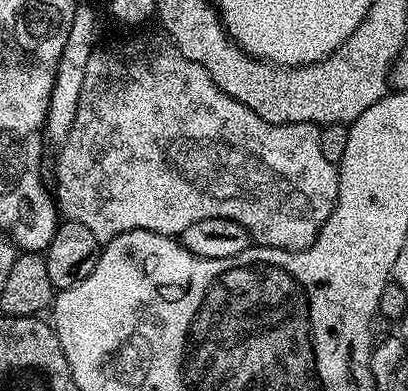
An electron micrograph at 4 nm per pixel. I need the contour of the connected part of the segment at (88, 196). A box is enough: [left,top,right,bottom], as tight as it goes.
[55,38,339,250]

